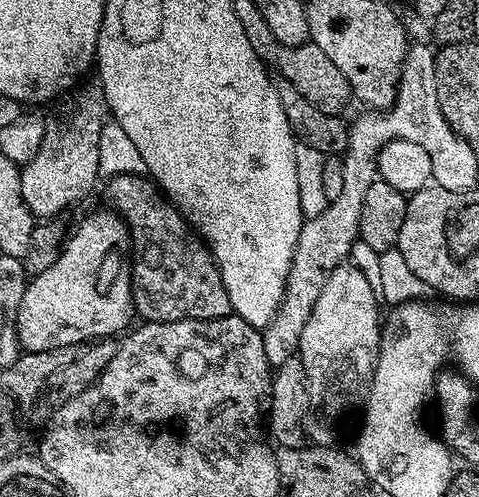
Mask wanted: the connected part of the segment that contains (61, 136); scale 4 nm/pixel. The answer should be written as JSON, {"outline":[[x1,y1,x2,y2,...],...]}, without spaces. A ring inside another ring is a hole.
{"outline":[[91,81,87,87,81,87,67,94,57,104,58,112,46,119,44,141,40,141,40,149,36,149,36,157,32,157,32,161,28,161,21,168,20,193,24,197,24,205,28,205,35,220,52,219,56,215,69,212,69,207,73,203,80,202,93,189,94,182,99,182,100,129,104,129,104,125,108,122,108,108,101,83]]}

